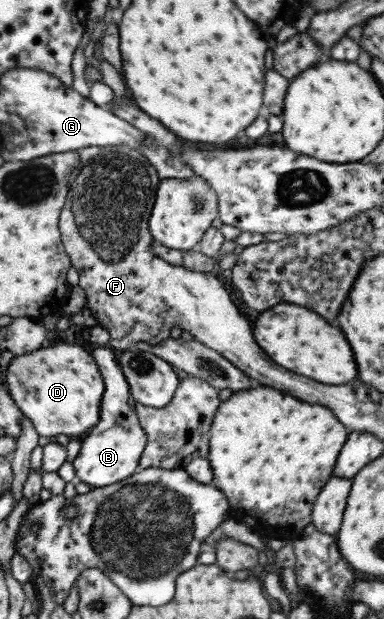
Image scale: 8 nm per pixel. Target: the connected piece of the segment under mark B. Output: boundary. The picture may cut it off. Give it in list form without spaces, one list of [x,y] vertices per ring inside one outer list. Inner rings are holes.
[[[94,346],[90,354],[98,364],[98,370],[104,378],[104,392],[100,401],[100,416],[98,424],[92,430],[86,432],[80,441],[78,454],[71,464],[75,475],[75,481],[87,484],[90,488],[108,486],[128,478],[136,472],[137,464],[147,441],[147,436],[137,421],[137,416],[132,410],[132,401],[129,394],[129,386],[124,380],[120,367],[116,366],[116,356],[113,349],[108,346]]]

